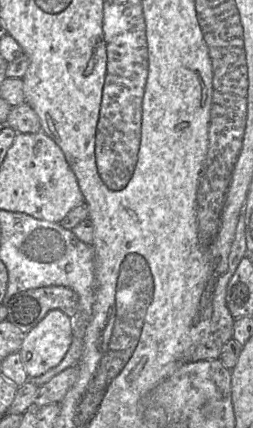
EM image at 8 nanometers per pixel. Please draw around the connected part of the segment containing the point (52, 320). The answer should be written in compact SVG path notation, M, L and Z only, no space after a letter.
M58 309L50 310L45 317L24 335L19 353L27 375L35 378L56 367L69 350L73 339L73 319Z

